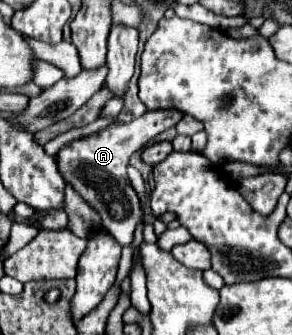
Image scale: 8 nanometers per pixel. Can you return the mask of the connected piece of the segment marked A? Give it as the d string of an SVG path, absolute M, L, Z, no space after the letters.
M146 111L142 117L130 123L112 123L100 133L80 137L58 151L58 167L62 177L74 185L74 189L82 195L84 201L88 201L88 205L98 211L102 225L114 235L114 239L118 239L122 247L132 243L134 231L144 219L140 199L126 175L128 159L132 153L140 151L140 147L144 147L154 135L174 127L180 119L180 111Z

